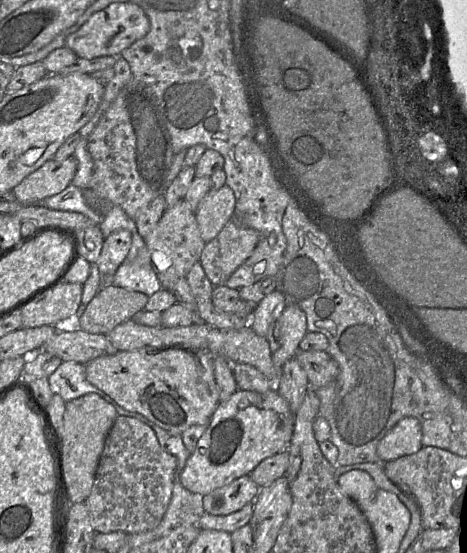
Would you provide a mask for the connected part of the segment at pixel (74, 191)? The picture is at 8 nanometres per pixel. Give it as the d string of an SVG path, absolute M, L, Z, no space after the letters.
M72 183L62 192L44 200L43 205L56 211L69 211L83 214L95 225L99 225L102 215L94 211L85 200L82 190Z

